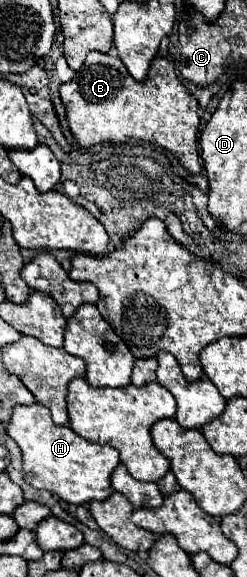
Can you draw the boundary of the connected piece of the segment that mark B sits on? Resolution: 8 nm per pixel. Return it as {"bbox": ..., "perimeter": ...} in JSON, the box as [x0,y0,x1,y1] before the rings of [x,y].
{"bbox":[60,52,202,174],"perimeter":[[[90,52],[82,70],[60,86],[60,98],[66,106],[70,132],[80,148],[90,150],[102,142],[120,144],[126,140],[154,142],[172,152],[190,174],[202,172],[196,144],[198,100],[180,84],[172,58],[156,56],[148,78],[140,84],[130,76],[120,58]]]}

